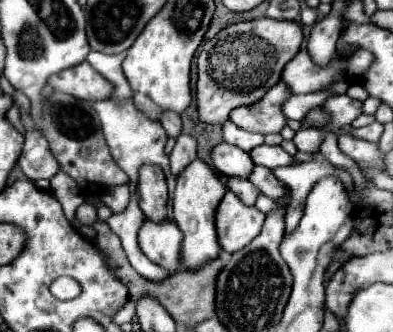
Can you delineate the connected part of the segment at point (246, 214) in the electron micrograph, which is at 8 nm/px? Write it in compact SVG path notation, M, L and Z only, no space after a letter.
M232 191L224 195L216 211L216 229L220 247L226 253L236 253L246 247L262 229L264 213L244 205Z

